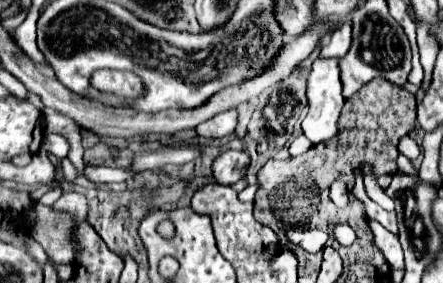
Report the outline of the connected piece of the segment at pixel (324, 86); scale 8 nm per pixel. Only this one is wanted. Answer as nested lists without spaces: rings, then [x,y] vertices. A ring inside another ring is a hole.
[[[317,58],[313,62],[309,80],[307,80],[307,98],[309,98],[309,114],[303,120],[303,134],[311,140],[311,144],[319,144],[337,136],[337,120],[341,108],[345,104],[341,90],[341,70],[337,70],[337,58]]]

